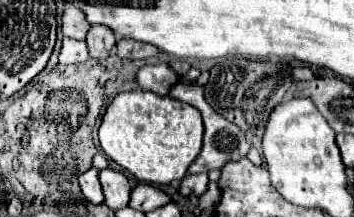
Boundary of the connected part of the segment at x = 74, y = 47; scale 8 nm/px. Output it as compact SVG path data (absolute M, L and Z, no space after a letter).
M64 37L62 51L60 51L60 63L70 65L70 63L86 61L86 59L88 59L88 45L86 45L86 41Z

